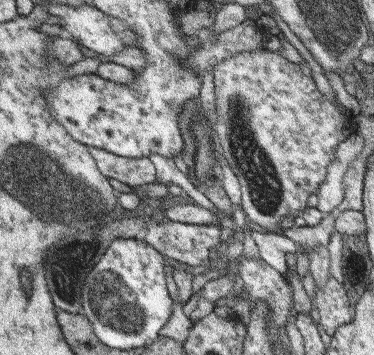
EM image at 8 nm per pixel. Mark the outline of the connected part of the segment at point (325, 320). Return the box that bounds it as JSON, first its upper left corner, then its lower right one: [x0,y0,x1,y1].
[310,276,354,335]

